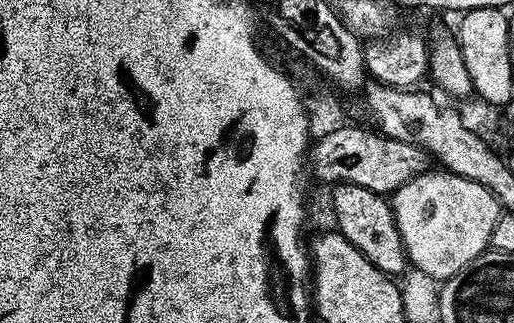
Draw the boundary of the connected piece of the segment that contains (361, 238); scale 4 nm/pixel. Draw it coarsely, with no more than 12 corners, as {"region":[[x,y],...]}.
{"region":[[335,183],[339,233],[391,276],[408,259],[391,203]]}

